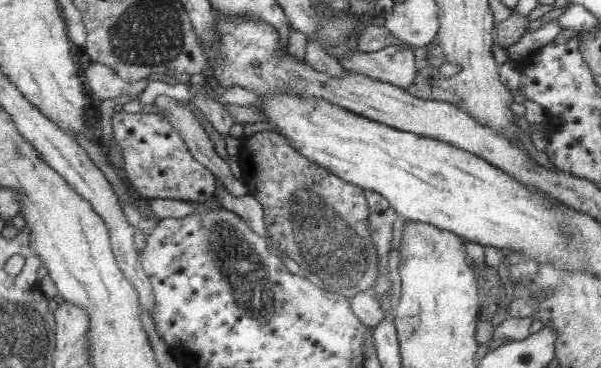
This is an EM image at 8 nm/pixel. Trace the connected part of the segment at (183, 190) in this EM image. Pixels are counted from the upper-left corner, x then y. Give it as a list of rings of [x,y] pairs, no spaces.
[[[115,110],[111,127],[123,161],[120,175],[141,199],[165,198],[201,204],[213,197],[216,190],[214,174],[194,159],[185,141],[165,117]]]

